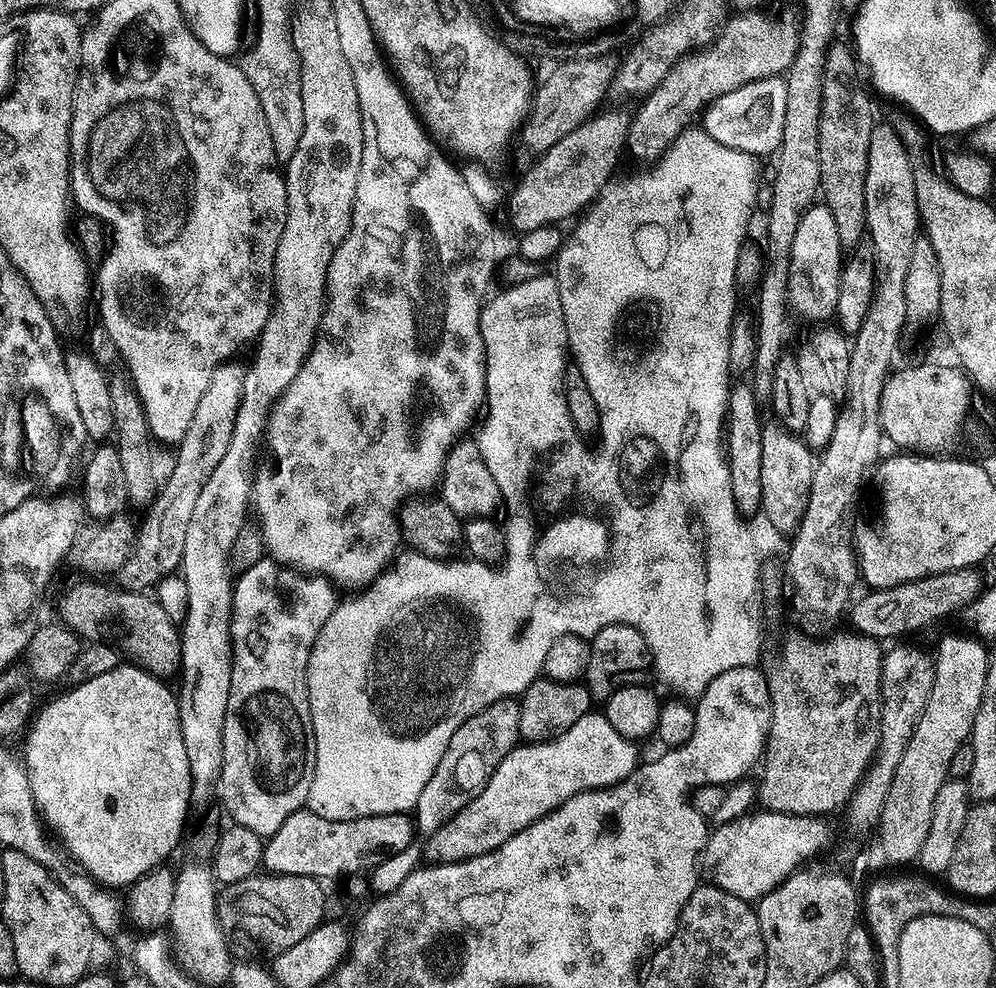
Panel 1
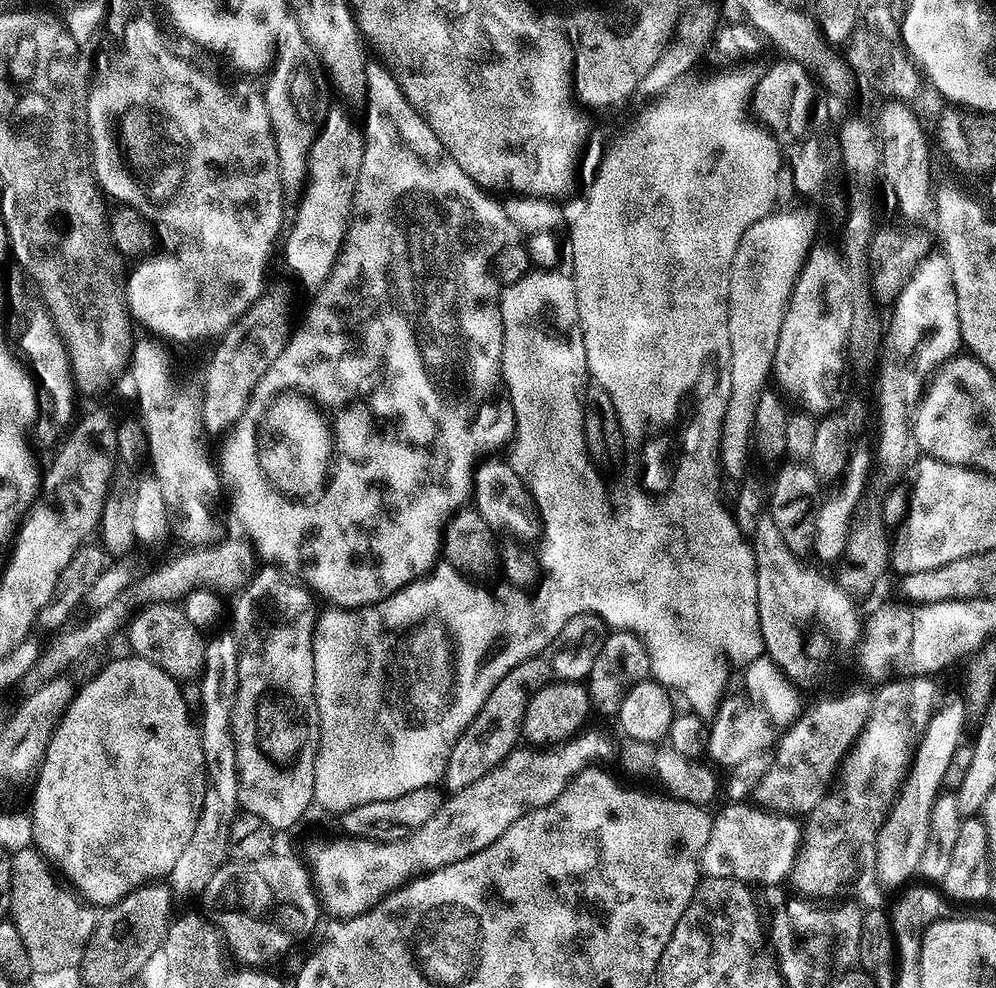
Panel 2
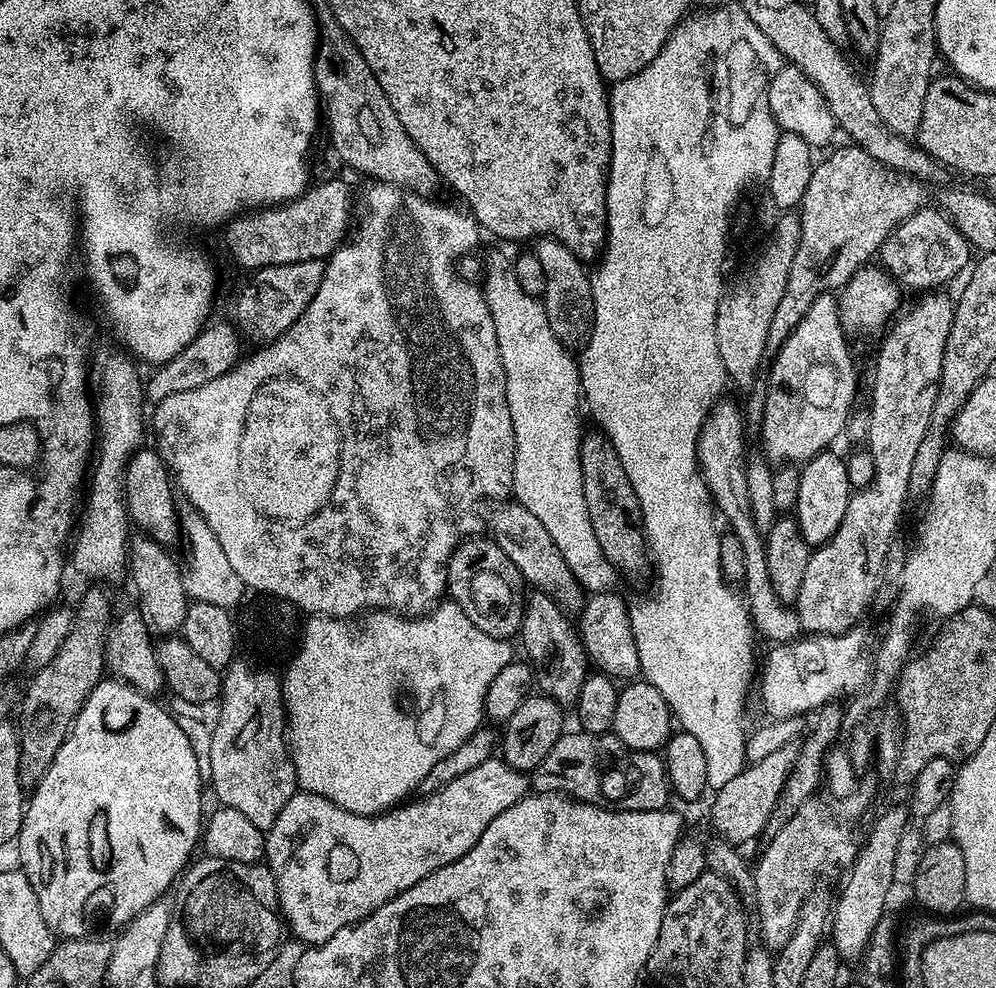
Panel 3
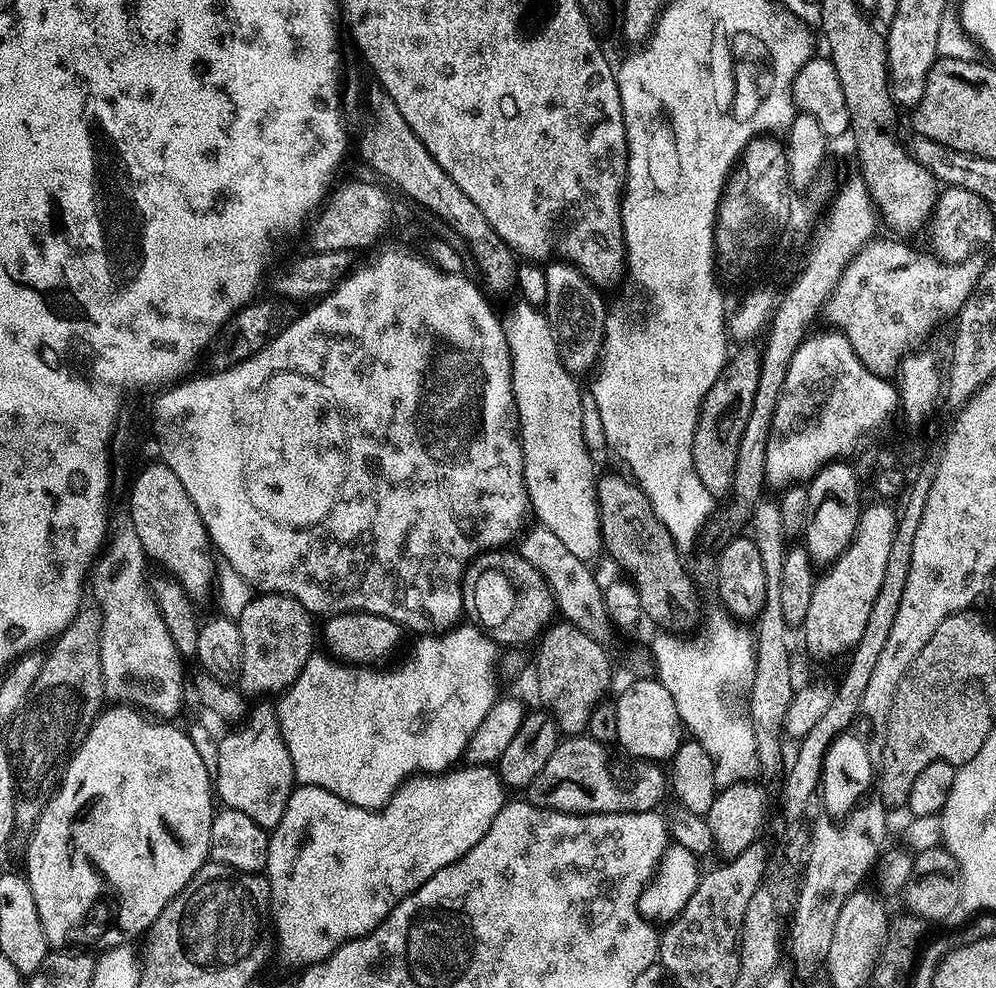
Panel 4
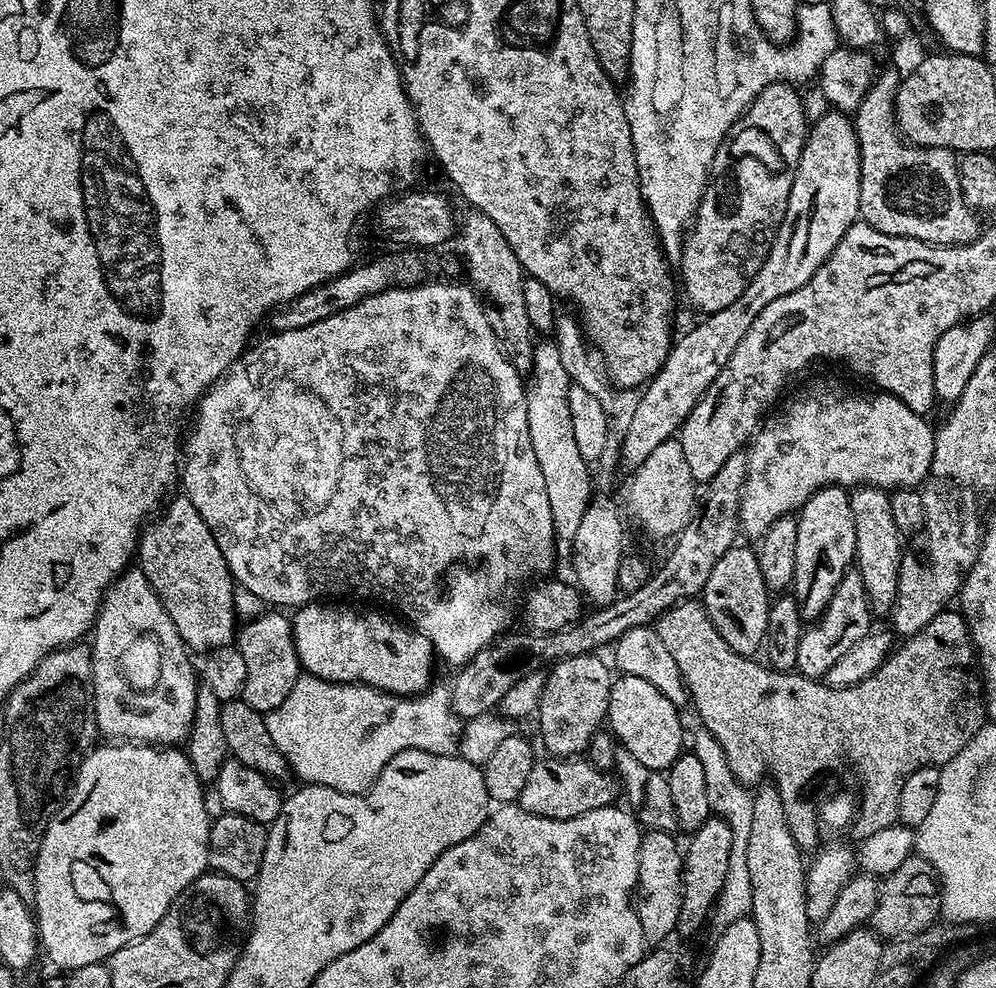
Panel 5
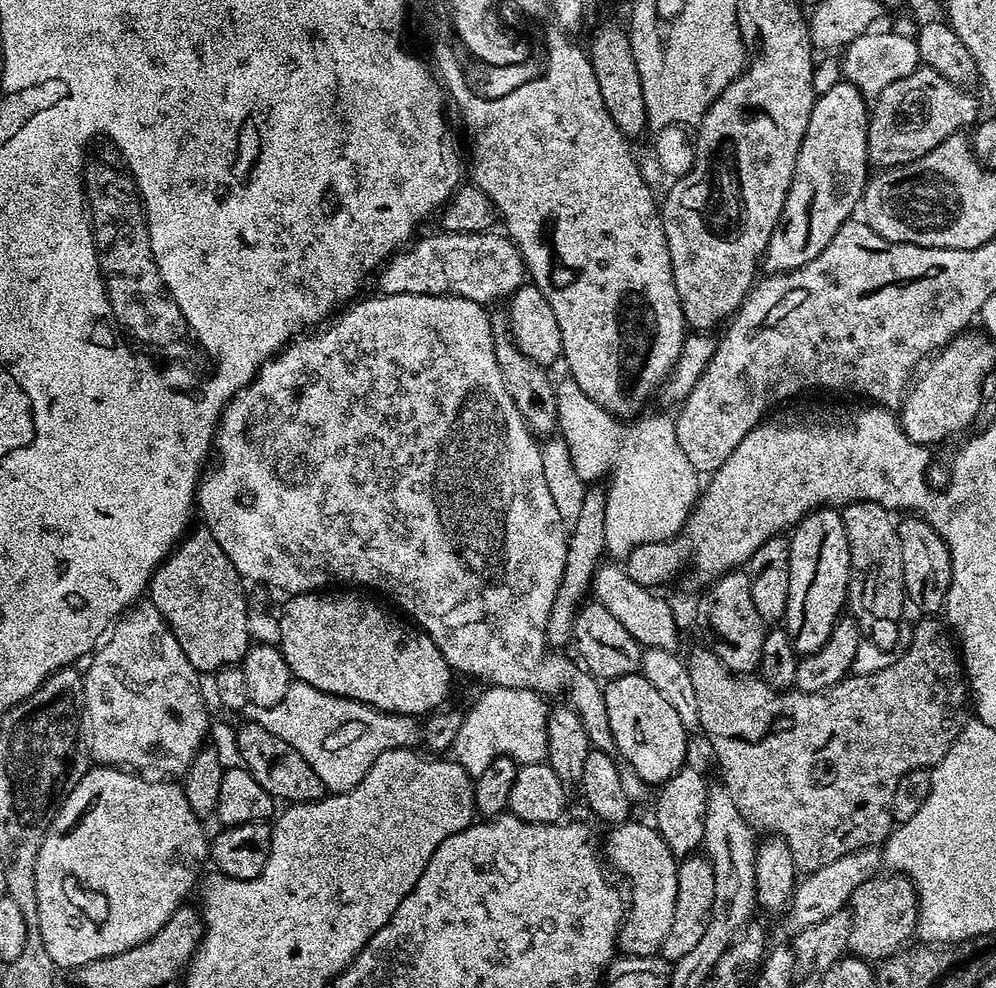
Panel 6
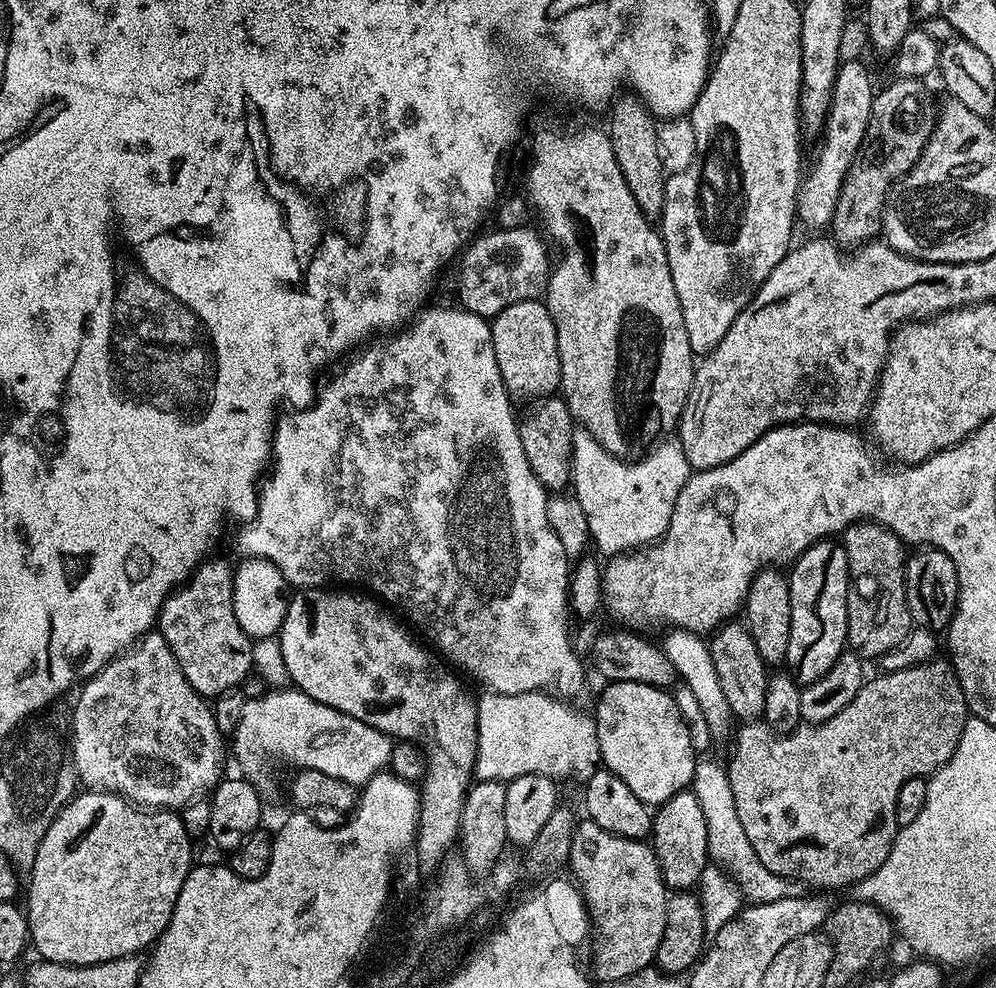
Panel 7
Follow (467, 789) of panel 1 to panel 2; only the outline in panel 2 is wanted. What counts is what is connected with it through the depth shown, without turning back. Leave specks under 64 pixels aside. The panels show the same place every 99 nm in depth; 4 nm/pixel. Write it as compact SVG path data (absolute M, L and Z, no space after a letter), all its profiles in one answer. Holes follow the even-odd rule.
M530 659L514 666L512 673L502 678L502 682L494 686L494 690L490 690L490 698L482 702L482 710L478 710L474 722L466 726L466 730L458 738L448 759L442 780L443 783L448 783L449 793L470 786L470 782L476 782L478 778L482 778L482 774L497 768L517 747L520 720L524 717L524 705L530 695L530 690L535 690L542 684L540 668L536 663L535 659Z

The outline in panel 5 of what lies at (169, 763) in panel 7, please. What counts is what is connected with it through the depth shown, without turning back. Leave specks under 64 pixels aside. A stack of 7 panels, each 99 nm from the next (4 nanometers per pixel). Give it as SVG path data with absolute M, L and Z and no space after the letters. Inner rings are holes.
M138 566L121 572L104 593L90 636L90 647L92 709L96 715L96 730L101 737L112 742L135 742L149 746L176 746L187 741L196 713L198 672L188 661L189 649L185 648L174 622L170 622L166 606L162 606L158 594Z

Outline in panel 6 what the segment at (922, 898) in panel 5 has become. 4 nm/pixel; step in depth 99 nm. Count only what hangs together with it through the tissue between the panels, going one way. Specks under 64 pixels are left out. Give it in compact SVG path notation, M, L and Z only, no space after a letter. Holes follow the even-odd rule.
M899 874L890 876L890 880L873 878L858 886L850 901L852 929L848 946L851 955L865 962L879 962L895 956L909 943L911 936L918 932L920 919L920 901L916 898L916 888Z

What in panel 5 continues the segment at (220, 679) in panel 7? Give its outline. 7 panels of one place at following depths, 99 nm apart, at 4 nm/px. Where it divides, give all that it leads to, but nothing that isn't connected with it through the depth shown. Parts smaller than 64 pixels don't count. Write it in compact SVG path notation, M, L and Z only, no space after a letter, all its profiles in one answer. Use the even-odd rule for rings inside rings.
M177 496L167 501L161 511L162 518L155 517L145 523L138 541L138 567L146 574L162 606L166 606L166 614L170 614L170 622L174 622L185 648L193 653L207 654L214 648L229 647L237 635L238 621L234 610L237 585L226 566L226 558L222 558L222 550L218 550L218 542L214 542L214 534L210 534L210 526L206 526L188 496Z

